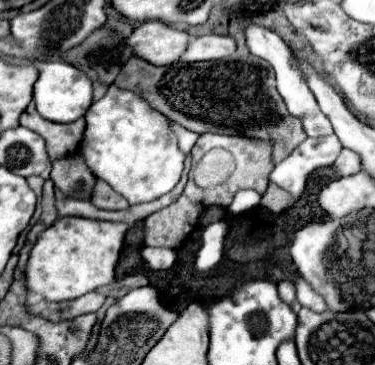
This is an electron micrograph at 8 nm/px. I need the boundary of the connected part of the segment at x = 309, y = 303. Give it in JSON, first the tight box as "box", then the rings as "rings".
{"box":[295,278,327,312],"rings":[[[297,278],[297,280],[295,280],[295,286],[297,286],[297,298],[299,298],[299,302],[301,302],[303,306],[307,306],[307,308],[311,308],[311,310],[315,310],[315,312],[325,312],[325,310],[327,310],[325,298],[319,296],[317,292],[313,292],[311,286],[309,286],[305,280]]]}

